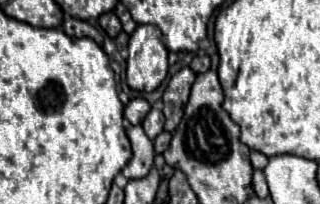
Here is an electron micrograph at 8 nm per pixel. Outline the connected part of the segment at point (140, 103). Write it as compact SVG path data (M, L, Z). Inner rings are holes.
M133 98L133 100L125 106L125 118L127 118L131 124L139 124L139 122L147 116L149 110L151 110L151 106L149 106L147 100L143 100L143 98Z

